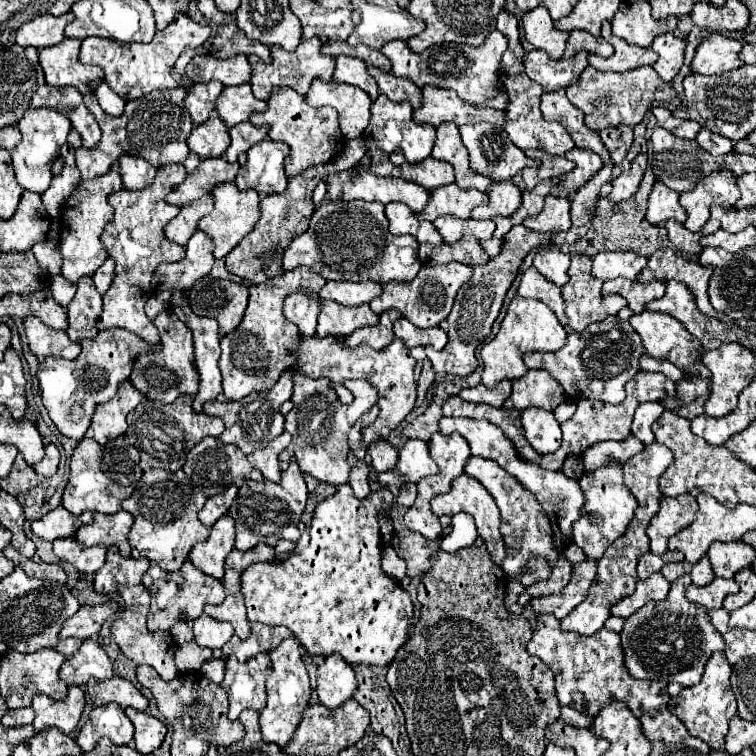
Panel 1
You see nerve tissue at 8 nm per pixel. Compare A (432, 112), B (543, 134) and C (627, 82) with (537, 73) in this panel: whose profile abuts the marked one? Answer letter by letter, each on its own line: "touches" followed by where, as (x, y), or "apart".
A: apart
B: touches (529, 76)
C: touches (578, 78)

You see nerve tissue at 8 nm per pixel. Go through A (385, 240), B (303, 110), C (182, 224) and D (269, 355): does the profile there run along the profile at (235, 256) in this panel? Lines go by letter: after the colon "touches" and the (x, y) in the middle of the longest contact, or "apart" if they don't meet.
A: touches (296, 236)
B: touches (304, 171)
C: apart
D: touches (266, 280)

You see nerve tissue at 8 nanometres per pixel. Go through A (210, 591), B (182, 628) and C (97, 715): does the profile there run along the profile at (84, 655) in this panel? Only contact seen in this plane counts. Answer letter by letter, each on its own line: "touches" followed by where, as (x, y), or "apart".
A: apart
B: apart
C: apart

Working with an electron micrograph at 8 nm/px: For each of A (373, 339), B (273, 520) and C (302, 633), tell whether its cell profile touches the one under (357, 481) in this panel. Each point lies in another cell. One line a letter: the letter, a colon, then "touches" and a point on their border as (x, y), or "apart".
A: apart
B: apart
C: touches (357, 496)

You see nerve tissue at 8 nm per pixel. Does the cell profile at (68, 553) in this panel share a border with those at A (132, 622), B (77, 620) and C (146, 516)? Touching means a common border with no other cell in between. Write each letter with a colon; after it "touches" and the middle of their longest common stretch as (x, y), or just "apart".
A: touches (104, 561)
B: apart
C: apart

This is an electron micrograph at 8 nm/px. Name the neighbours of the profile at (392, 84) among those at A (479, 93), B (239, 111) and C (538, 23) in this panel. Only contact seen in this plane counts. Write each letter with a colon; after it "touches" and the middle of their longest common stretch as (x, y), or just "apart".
A: touches (407, 78)
B: apart
C: apart

